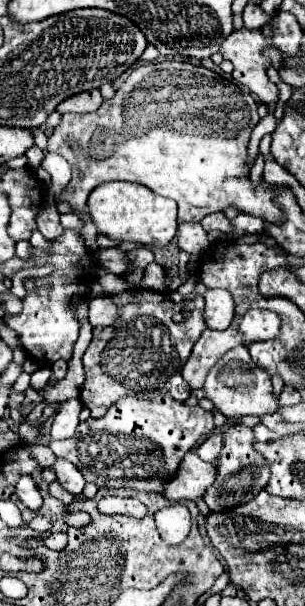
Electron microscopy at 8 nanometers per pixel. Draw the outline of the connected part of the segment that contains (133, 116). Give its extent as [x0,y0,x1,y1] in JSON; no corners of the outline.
[47,61,285,223]

